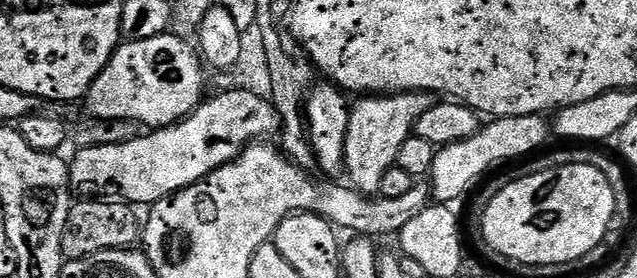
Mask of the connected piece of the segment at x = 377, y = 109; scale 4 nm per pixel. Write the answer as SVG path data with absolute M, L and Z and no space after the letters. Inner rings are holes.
M392 93L390 95L363 95L359 101L350 106L349 127L345 135L345 166L346 176L351 176L350 184L358 189L360 193L368 195L378 194L381 187L381 179L385 179L385 173L390 169L396 168L401 151L405 143L413 136L415 124L433 107L437 100L433 93Z

